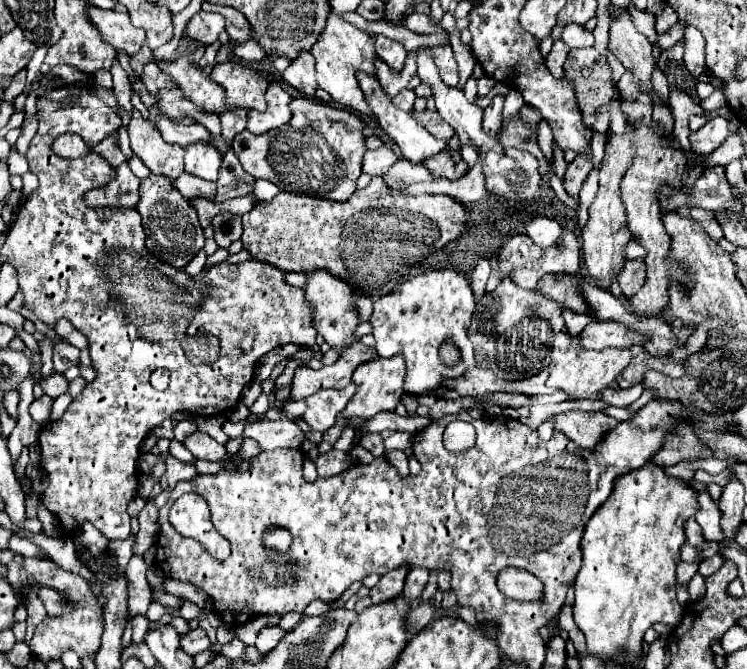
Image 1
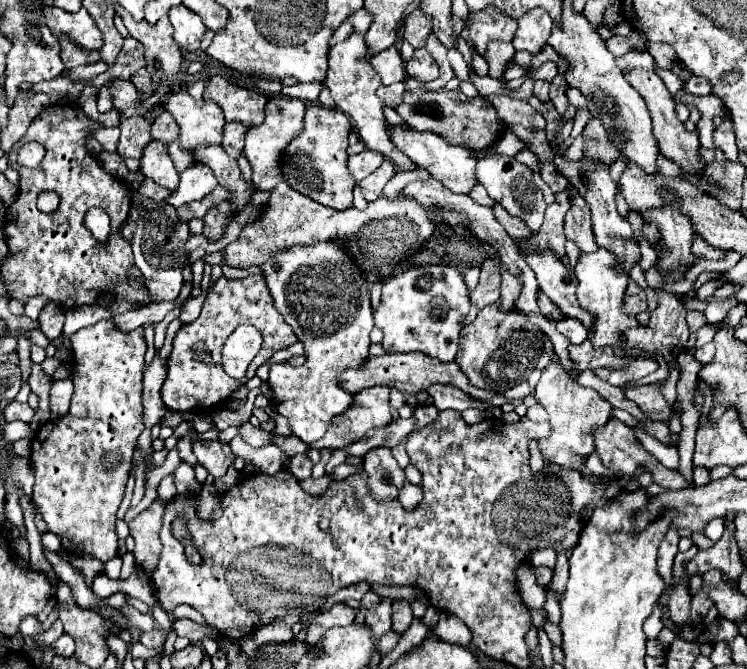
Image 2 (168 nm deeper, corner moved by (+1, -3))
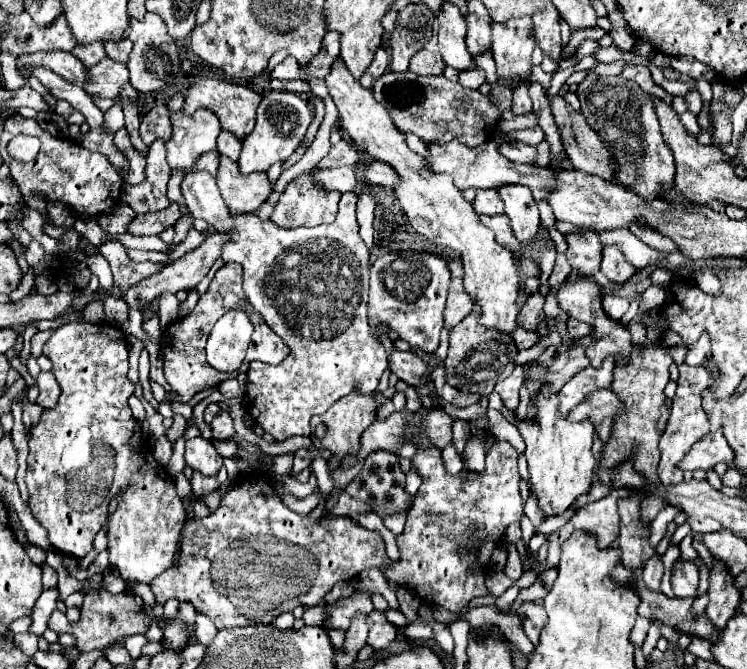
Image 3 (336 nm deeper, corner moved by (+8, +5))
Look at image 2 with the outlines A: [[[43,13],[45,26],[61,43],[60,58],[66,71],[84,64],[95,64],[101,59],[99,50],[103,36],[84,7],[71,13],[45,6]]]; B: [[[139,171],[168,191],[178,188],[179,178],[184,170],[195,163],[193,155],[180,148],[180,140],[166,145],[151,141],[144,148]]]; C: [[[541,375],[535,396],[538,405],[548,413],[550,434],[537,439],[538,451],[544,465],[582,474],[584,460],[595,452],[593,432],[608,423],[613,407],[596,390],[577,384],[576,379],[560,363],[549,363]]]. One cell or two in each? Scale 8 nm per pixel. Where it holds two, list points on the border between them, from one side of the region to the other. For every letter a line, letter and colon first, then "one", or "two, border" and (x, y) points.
A: two, border (59, 40), (64, 35), (72, 43), (78, 44), (83, 49), (95, 49), (98, 51)
B: two, border (167, 145), (167, 153), (179, 173)
C: one

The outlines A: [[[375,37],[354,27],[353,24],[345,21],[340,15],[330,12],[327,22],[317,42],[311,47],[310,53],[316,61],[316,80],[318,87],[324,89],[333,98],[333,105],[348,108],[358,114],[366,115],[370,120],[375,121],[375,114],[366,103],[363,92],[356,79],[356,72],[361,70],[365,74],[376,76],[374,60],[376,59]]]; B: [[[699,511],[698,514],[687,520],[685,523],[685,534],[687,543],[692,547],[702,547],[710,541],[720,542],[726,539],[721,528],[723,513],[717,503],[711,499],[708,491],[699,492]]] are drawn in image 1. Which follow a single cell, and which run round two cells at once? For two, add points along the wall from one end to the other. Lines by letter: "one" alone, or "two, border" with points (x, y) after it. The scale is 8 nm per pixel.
A: one
B: two, border (694, 515), (695, 521), (700, 527), (701, 535), (707, 542)

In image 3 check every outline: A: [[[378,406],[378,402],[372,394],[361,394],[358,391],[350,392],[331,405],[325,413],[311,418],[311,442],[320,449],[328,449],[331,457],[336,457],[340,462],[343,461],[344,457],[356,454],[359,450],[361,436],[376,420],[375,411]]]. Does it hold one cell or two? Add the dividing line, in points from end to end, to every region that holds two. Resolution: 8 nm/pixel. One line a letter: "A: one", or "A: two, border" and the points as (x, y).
A: one

